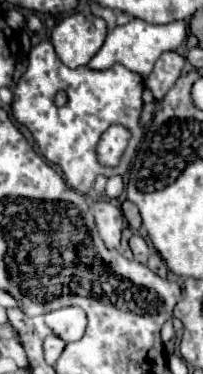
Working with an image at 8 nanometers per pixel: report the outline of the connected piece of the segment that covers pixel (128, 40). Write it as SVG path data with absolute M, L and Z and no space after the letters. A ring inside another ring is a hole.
M132 19L130 23L116 27L108 33L104 45L100 47L100 51L90 59L88 67L96 69L96 71L104 71L106 67L112 67L114 63L124 65L126 69L140 73L142 77L148 77L150 71L154 69L156 59L172 49L178 49L182 43L186 41L186 27L182 21L174 21L168 25L150 25L142 19Z

